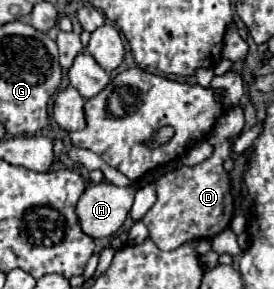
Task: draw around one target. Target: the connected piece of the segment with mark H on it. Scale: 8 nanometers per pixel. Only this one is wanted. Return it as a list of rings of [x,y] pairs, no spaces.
[[[110,182],[90,186],[78,202],[82,230],[92,238],[114,236],[130,214],[136,188],[120,188]]]

